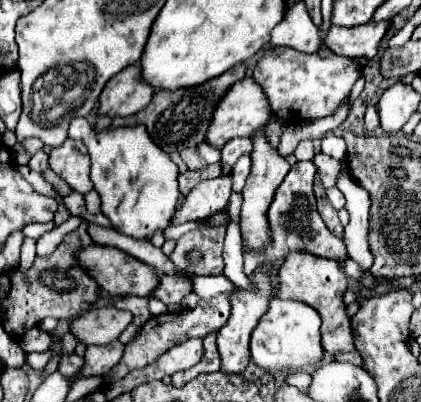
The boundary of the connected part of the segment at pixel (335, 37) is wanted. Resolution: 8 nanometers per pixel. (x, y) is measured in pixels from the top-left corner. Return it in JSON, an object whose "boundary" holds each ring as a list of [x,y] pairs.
{"boundary":[[[390,20],[368,22],[364,26],[354,26],[354,28],[332,26],[324,42],[334,54],[340,56],[374,58],[388,28],[390,28]]]}

